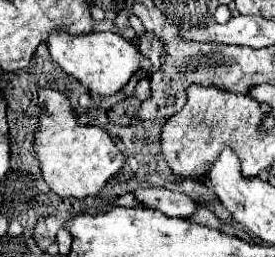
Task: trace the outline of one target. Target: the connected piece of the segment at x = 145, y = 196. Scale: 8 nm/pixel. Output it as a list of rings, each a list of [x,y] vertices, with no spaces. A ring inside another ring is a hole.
[[[137,188],[137,190],[133,190],[133,196],[145,208],[159,210],[165,216],[187,218],[197,208],[197,204],[193,200],[189,200],[189,196],[179,194],[179,192],[171,192],[167,188]]]

